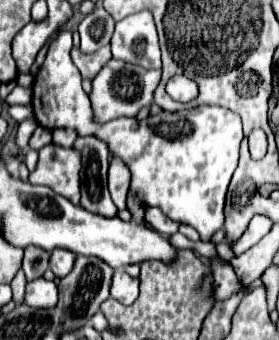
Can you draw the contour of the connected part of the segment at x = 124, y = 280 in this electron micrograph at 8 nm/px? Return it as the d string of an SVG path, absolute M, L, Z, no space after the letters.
M122 269L114 271L112 285L110 285L110 297L120 301L122 305L132 305L136 301L136 297L138 297L138 279L130 277Z

